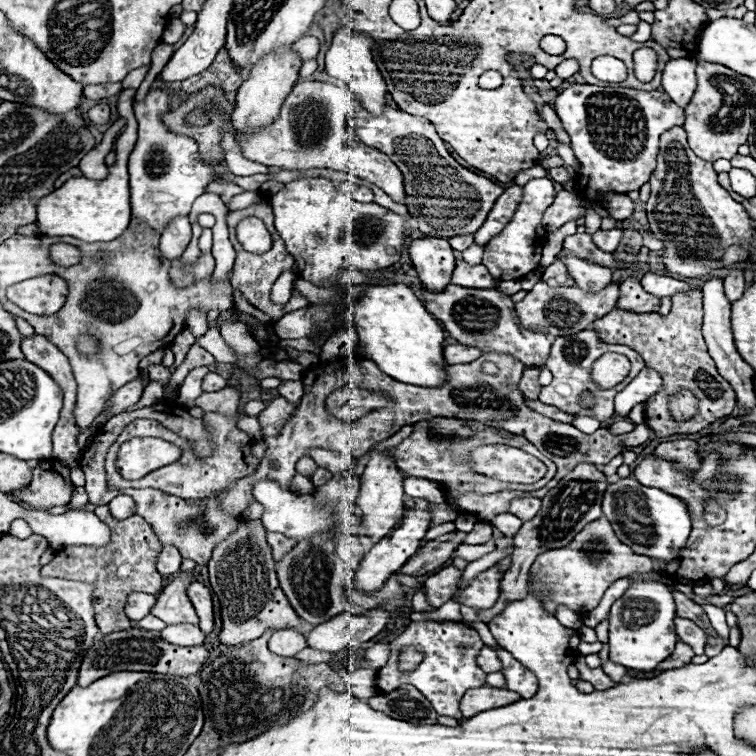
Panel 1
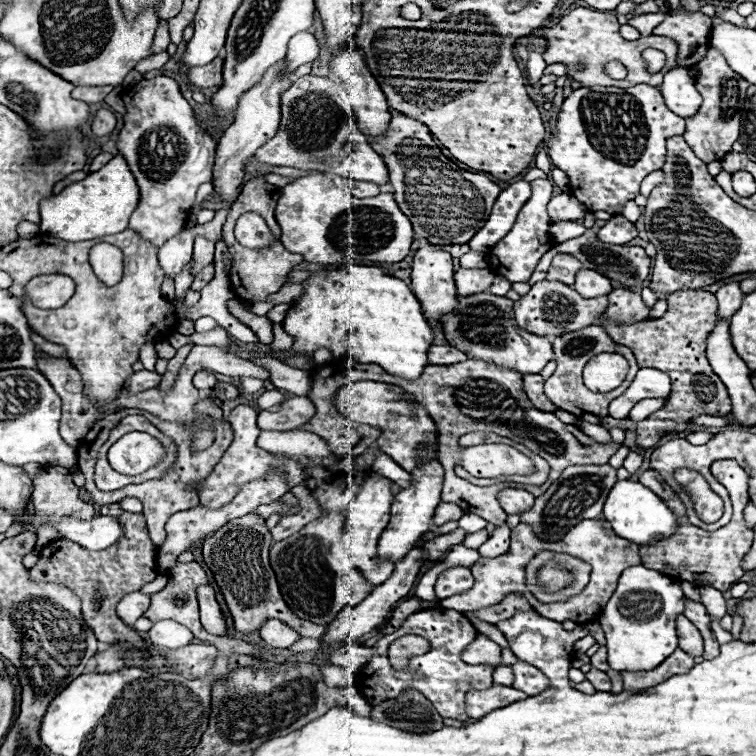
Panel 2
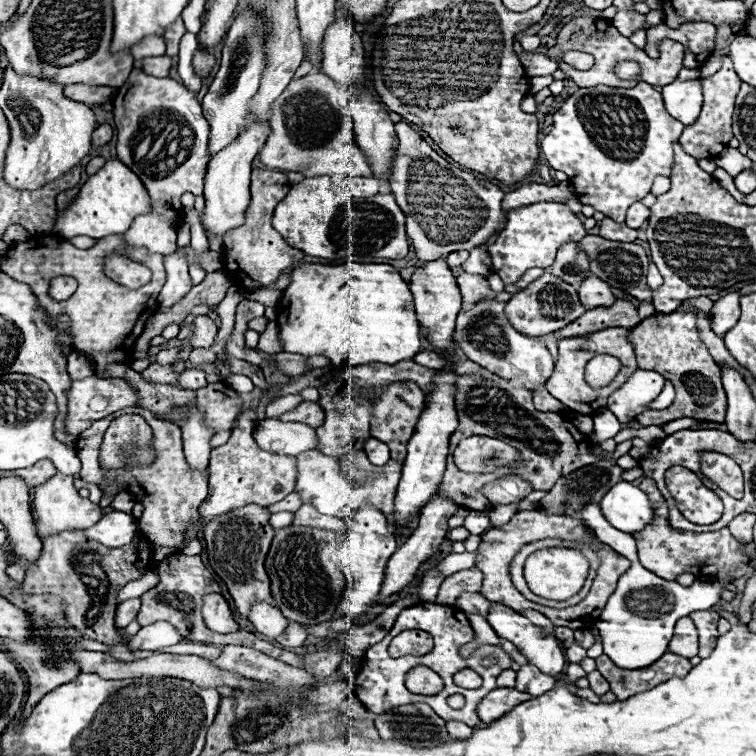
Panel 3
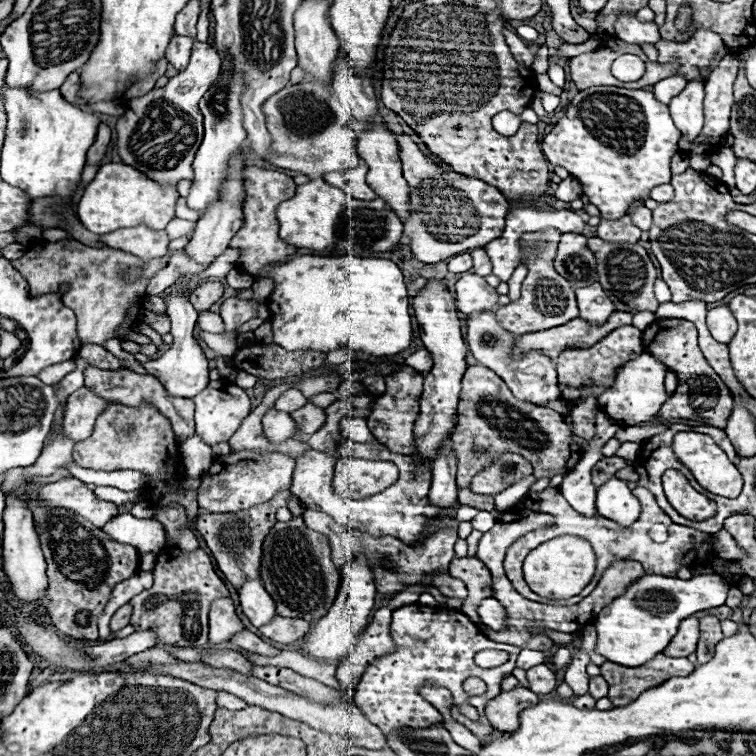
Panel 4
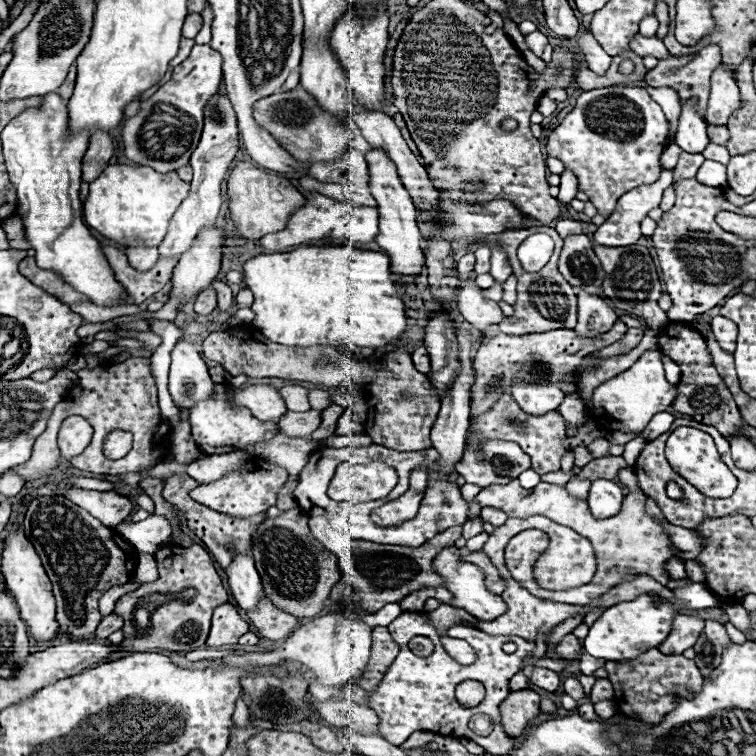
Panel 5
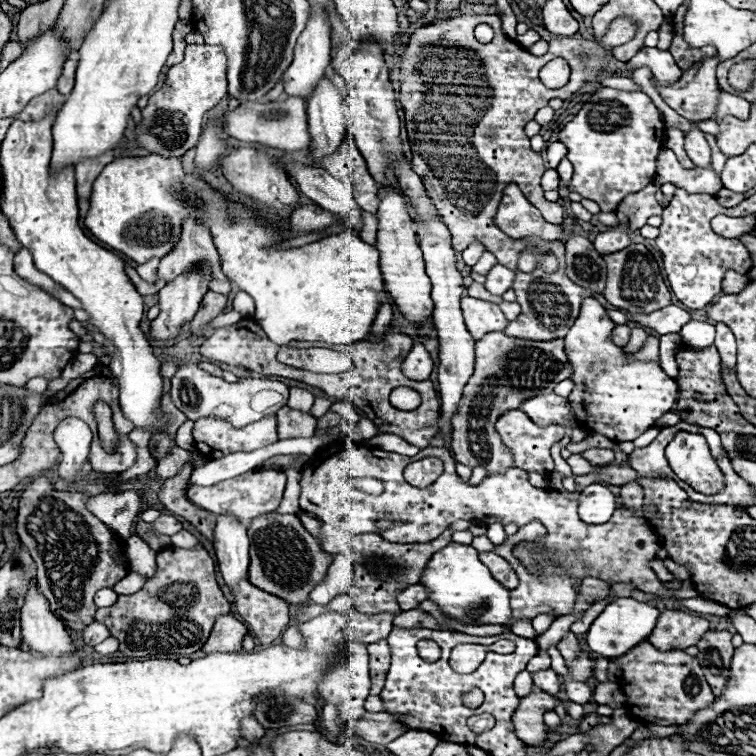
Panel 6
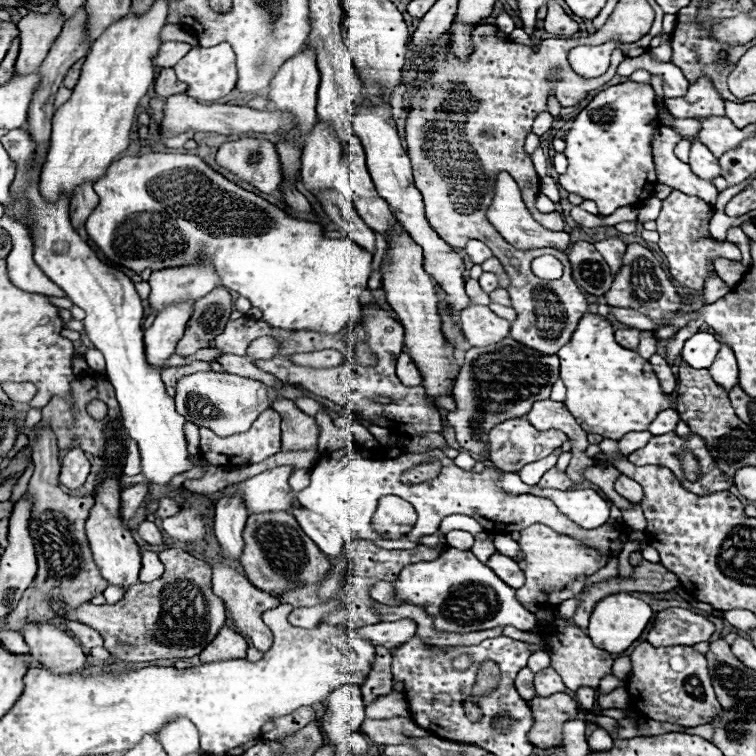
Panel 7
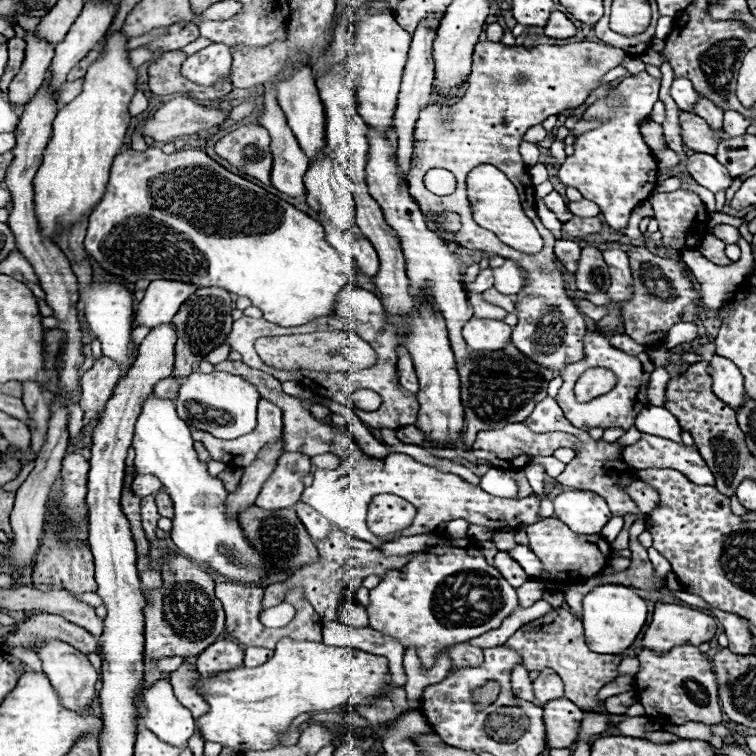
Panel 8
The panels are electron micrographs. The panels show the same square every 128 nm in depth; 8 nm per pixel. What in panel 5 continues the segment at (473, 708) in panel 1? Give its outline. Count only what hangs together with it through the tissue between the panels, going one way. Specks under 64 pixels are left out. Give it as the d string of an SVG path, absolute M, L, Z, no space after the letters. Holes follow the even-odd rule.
M518 690L510 692L508 700L500 706L502 712L502 728L508 736L524 736L528 724L540 714L540 694L534 690Z

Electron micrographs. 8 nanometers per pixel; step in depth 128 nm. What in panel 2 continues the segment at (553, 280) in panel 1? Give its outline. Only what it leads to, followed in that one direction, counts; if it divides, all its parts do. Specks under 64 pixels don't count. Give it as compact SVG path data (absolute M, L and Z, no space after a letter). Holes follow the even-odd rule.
M556 254L552 258L552 264L550 264L546 280L558 280L558 282L564 282L564 284L570 286L570 284L574 284L574 276L576 276L576 272L580 268L582 268L582 264L574 256Z

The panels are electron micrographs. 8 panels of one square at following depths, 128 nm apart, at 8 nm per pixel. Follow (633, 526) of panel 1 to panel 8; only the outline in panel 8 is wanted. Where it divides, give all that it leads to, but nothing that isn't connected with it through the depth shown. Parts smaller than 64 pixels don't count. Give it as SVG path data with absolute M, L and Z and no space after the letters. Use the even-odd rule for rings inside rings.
M566 490L552 498L554 518L578 534L600 534L612 518L602 496L588 490Z

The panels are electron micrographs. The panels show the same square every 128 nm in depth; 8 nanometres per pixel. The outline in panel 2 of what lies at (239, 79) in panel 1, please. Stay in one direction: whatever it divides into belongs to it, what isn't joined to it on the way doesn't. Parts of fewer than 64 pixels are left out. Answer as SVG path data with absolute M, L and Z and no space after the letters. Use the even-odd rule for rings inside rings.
M214 58L212 62L200 66L200 68L190 68L188 70L190 84L196 88L208 88L208 86L222 86L222 58Z

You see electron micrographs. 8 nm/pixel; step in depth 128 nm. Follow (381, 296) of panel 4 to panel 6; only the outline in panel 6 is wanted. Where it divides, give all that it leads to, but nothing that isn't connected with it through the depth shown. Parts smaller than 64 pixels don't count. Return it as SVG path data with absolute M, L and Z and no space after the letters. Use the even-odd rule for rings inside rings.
M148 154L142 158L118 158L108 164L92 186L90 212L84 220L84 226L110 248L122 252L136 264L144 264L150 258L164 258L166 252L172 252L172 248L178 244L182 222L186 218L210 222L210 234L214 246L220 252L224 276L242 292L254 298L258 312L254 314L254 320L278 346L286 346L290 340L350 344L368 336L376 310L380 306L378 292L384 290L378 268L378 250L374 246L362 242L350 232L344 232L300 248L280 250L276 248L284 242L280 226L264 218L260 210L242 202L228 200L224 194L214 190L200 174L186 174L182 160L164 160L164 156L160 158Z

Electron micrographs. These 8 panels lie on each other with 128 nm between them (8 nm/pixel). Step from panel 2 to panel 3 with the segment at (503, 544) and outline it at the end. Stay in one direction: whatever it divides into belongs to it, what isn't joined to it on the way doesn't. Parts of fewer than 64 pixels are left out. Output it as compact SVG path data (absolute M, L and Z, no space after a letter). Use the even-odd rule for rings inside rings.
M516 502L516 504L496 504L496 506L494 506L494 512L490 512L492 526L506 524L516 512L518 512L518 502ZM464 552L464 554L450 554L446 556L444 560L440 560L436 564L436 570L444 576L452 574L452 572L458 572L458 570L464 570L464 568L470 568L474 564L474 556L476 554L470 554L470 552Z

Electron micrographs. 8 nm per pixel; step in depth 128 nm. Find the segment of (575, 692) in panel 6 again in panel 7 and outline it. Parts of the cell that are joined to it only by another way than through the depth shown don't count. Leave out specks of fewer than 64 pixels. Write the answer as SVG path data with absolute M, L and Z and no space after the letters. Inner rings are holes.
M580 688L576 694L576 700L581 708L587 712L592 712L596 700L596 692L592 688Z

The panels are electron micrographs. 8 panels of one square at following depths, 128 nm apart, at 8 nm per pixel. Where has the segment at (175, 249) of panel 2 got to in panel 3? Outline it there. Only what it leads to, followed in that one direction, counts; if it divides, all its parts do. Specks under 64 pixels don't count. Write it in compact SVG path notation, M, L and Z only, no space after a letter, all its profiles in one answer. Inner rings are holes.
M178 252L178 254L164 256L164 266L166 266L166 284L160 290L158 306L160 308L172 308L192 288L192 280L188 274L188 264L186 264L184 254Z

